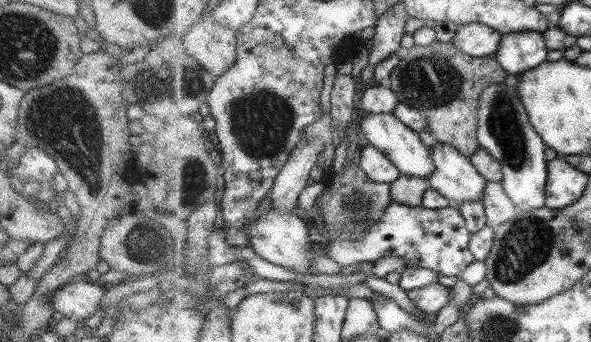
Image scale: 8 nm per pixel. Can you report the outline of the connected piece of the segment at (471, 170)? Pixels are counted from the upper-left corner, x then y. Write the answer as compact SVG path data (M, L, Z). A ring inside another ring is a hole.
M437 142L430 149L435 163L435 172L427 179L431 188L441 192L456 207L463 202L485 199L485 188L490 182L470 157L451 144Z

